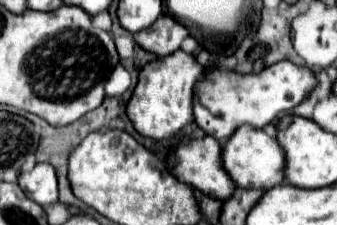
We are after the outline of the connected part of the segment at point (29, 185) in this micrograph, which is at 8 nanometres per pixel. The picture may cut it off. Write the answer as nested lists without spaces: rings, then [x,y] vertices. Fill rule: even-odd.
[[[36,164],[32,170],[22,172],[18,176],[18,184],[28,198],[38,202],[40,206],[48,206],[58,202],[58,180],[56,170],[48,164]]]

